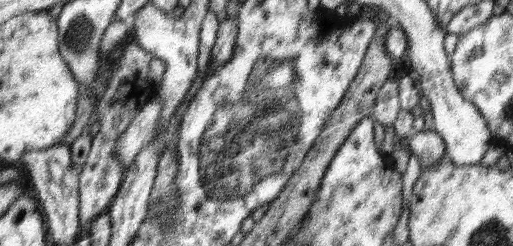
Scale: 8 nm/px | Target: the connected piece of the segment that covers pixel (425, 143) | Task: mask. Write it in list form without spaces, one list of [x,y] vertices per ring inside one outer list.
[[[417,131],[402,138],[402,143],[406,143],[412,154],[418,156],[423,171],[440,163],[445,156],[444,141],[435,131]]]

